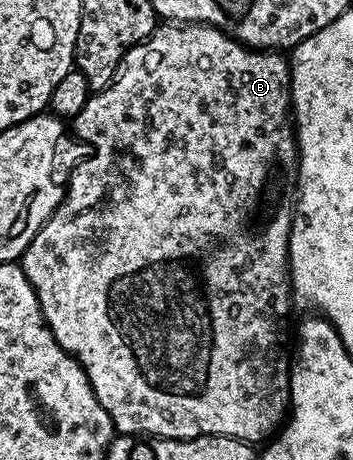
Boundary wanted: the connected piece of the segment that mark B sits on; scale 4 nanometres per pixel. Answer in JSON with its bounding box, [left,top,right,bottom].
[22,23,300,443]

